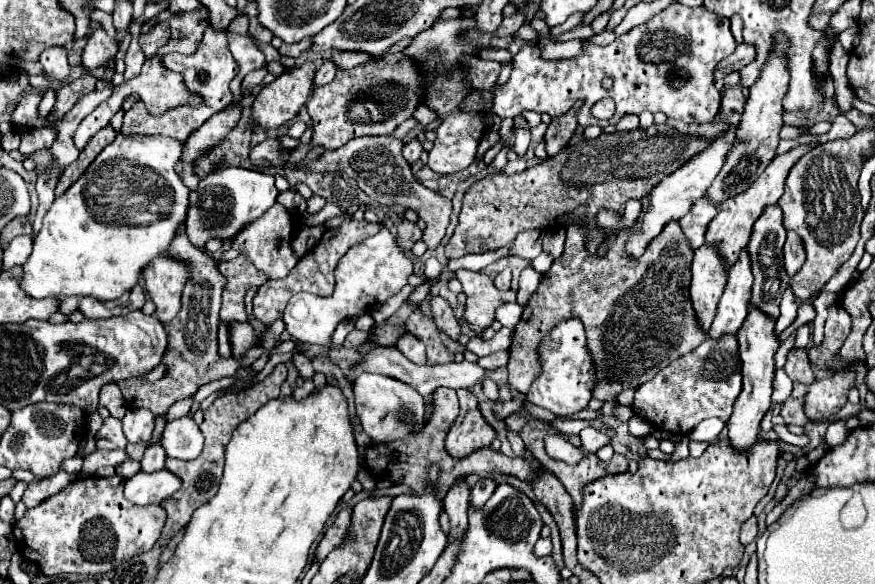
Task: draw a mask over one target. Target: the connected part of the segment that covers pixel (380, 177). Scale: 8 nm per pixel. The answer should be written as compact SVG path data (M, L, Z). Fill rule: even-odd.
M393 135L385 137L357 137L357 141L349 141L341 149L335 149L335 153L325 153L325 157L317 157L309 161L309 171L343 171L349 177L353 177L359 185L359 189L369 195L379 205L403 205L407 209L413 209L421 215L421 219L427 223L427 229L423 231L421 241L427 245L427 249L437 249L441 239L445 237L445 229L449 225L451 215L451 201L441 197L435 191L425 189L419 185L415 175L411 173L409 163L401 157L403 143L401 139L395 139Z

